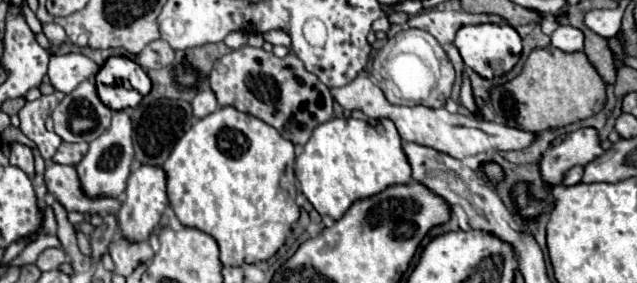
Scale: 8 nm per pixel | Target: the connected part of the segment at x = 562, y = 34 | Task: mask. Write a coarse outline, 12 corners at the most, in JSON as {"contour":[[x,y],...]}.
{"contour":[[572,25],[552,33],[552,45],[560,51],[582,51],[584,33]]}

